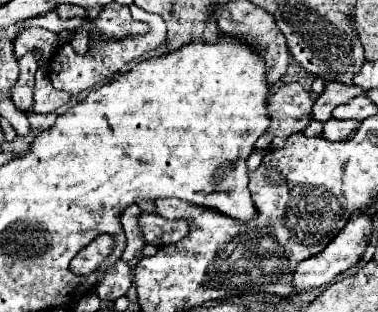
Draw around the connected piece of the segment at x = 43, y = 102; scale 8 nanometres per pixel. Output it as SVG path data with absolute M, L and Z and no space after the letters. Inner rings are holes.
M37 71L37 77L35 77L35 105L33 105L33 111L35 113L51 113L55 111L57 107L61 107L63 103L69 101L69 93L61 93L61 91L55 91L55 87L51 87L51 81L47 79L45 71Z

